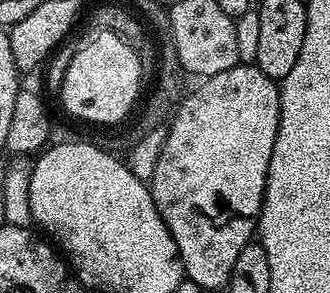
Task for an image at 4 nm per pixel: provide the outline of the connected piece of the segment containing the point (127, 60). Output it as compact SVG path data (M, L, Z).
M104 31L94 35L74 56L66 67L66 76L62 79L62 103L70 115L83 119L86 123L118 123L134 107L138 99L138 90L144 84L138 55L119 35Z

